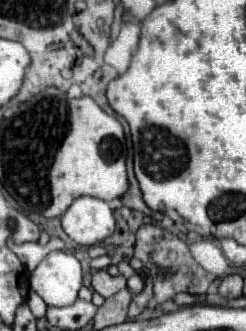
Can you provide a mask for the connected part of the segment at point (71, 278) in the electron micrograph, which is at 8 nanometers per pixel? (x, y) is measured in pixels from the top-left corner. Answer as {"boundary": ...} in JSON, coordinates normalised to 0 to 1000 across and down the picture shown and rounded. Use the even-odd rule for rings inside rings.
{"boundary":[[[203,758],[122,825],[122,873],[146,879],[195,927],[293,921],[333,867],[325,789],[268,758]]]}

